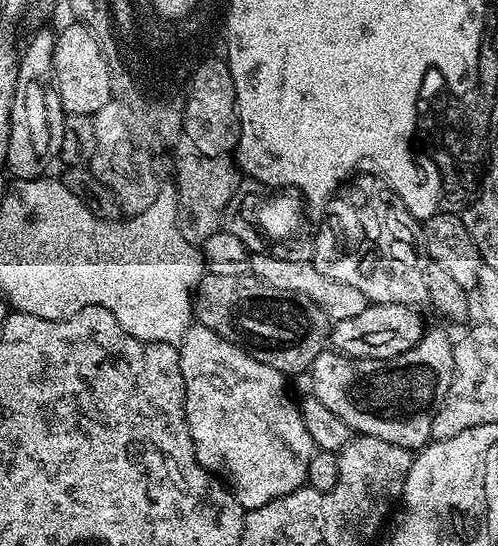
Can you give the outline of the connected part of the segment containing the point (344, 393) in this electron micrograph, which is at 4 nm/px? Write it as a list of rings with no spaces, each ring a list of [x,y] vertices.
[[[428,328],[413,348],[388,361],[346,357],[344,353],[334,351],[319,353],[317,359],[313,359],[309,370],[310,392],[356,434],[380,437],[389,443],[397,443],[397,447],[419,451],[431,441],[431,417],[423,412],[445,399],[454,370],[452,338],[447,338],[447,333],[443,329]]]

